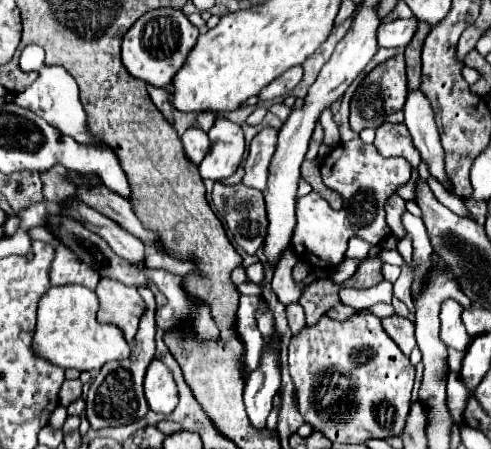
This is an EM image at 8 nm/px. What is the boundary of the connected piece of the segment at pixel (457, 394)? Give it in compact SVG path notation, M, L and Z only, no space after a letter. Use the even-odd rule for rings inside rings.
M450 372L450 376L448 376L448 410L454 418L454 424L462 422L462 410L466 406L466 398L470 398L470 390L466 390L466 384L462 382L460 374Z

